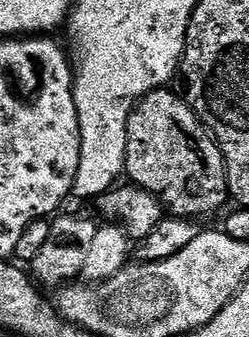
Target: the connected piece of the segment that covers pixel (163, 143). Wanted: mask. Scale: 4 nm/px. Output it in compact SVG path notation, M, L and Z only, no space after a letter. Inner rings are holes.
M169 88L153 90L136 103L129 117L126 175L134 185L156 194L168 209L169 206L173 209L170 211L176 217L201 220L204 214L213 214L224 208L225 201L230 201L229 174L225 171L225 157L216 138L194 112L188 99L171 91Z

